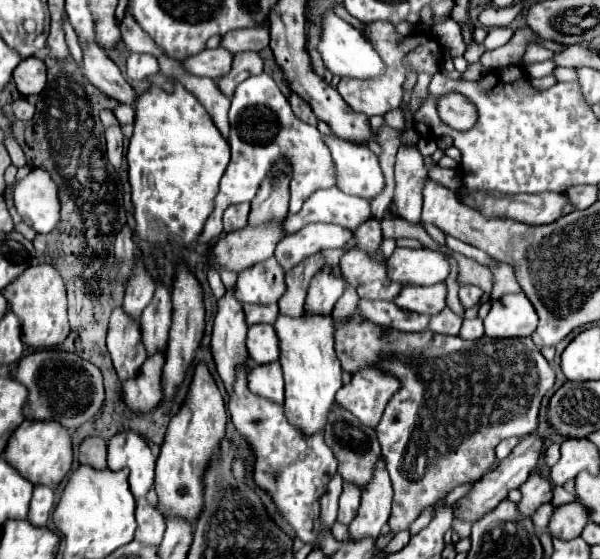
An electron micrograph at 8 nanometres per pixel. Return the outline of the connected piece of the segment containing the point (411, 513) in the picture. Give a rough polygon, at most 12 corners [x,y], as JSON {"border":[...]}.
{"border":[[335,324],[345,372],[401,380],[377,440],[389,526],[539,424],[531,338]]}

